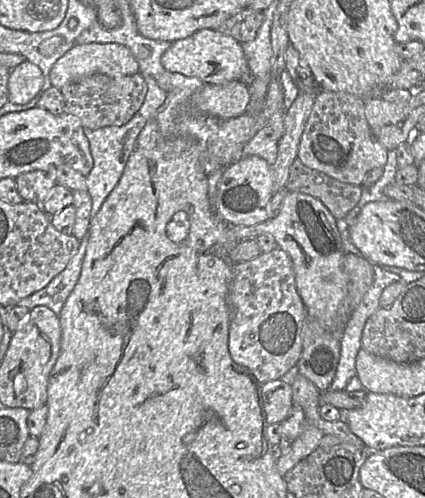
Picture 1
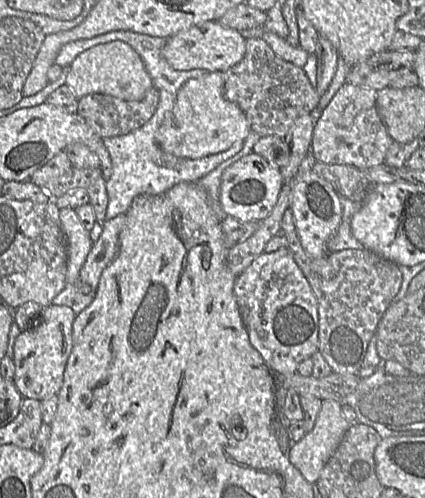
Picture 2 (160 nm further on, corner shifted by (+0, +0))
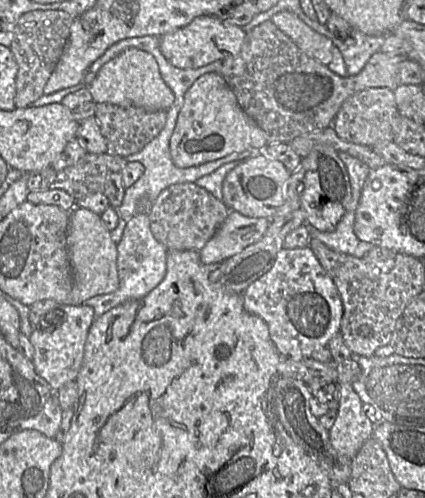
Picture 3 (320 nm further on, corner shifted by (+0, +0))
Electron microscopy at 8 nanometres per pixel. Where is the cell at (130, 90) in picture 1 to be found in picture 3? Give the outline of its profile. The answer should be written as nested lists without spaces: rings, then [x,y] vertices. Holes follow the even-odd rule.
[[[108,102],[96,103],[94,117],[107,143],[107,153],[128,157],[140,152],[165,127],[167,114],[163,110],[146,110],[136,106],[119,106]]]

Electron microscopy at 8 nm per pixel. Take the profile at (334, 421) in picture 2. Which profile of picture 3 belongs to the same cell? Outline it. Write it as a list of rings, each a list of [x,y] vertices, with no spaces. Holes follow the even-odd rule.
[[[341,383],[337,415],[329,429],[329,439],[336,452],[341,456],[353,458],[364,442],[372,437],[374,426],[375,424],[363,412],[363,403],[353,390],[352,383]]]

